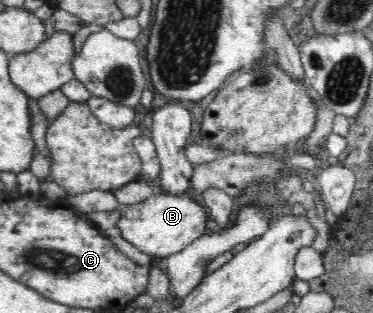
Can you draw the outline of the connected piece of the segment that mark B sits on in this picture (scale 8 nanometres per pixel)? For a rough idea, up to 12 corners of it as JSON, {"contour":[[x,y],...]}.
{"contour":[[198,193],[123,205],[123,238],[168,257],[213,231]]}

